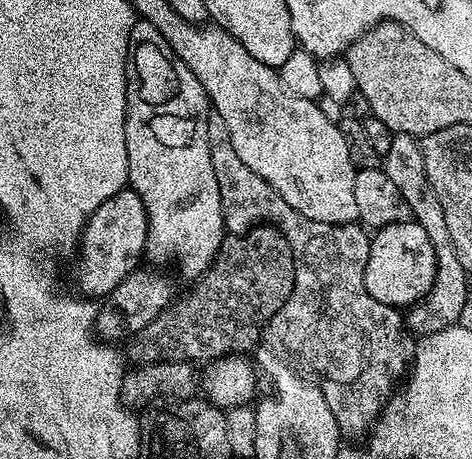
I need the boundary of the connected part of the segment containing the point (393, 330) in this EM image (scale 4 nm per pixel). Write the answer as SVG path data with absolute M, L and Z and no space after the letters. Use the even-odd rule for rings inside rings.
M211 111L208 118L208 146L212 154L212 170L216 170L216 186L220 186L220 206L224 214L226 232L246 232L256 224L272 224L281 230L284 238L288 238L288 246L292 246L294 259L294 285L292 294L276 310L276 314L266 323L264 333L265 347L280 358L280 362L288 365L297 376L303 376L312 382L324 394L324 402L328 402L328 410L332 410L332 418L336 418L336 426L343 437L365 437L374 426L382 407L394 395L403 383L408 369L414 359L415 341L406 330L404 316L391 304L381 304L368 294L364 282L364 270L368 266L368 250L372 239L371 233L361 223L329 224L316 222L312 218L304 218L264 178L252 174L244 162L240 162L240 154L232 150L232 138L228 134L228 126L224 126L224 118Z

